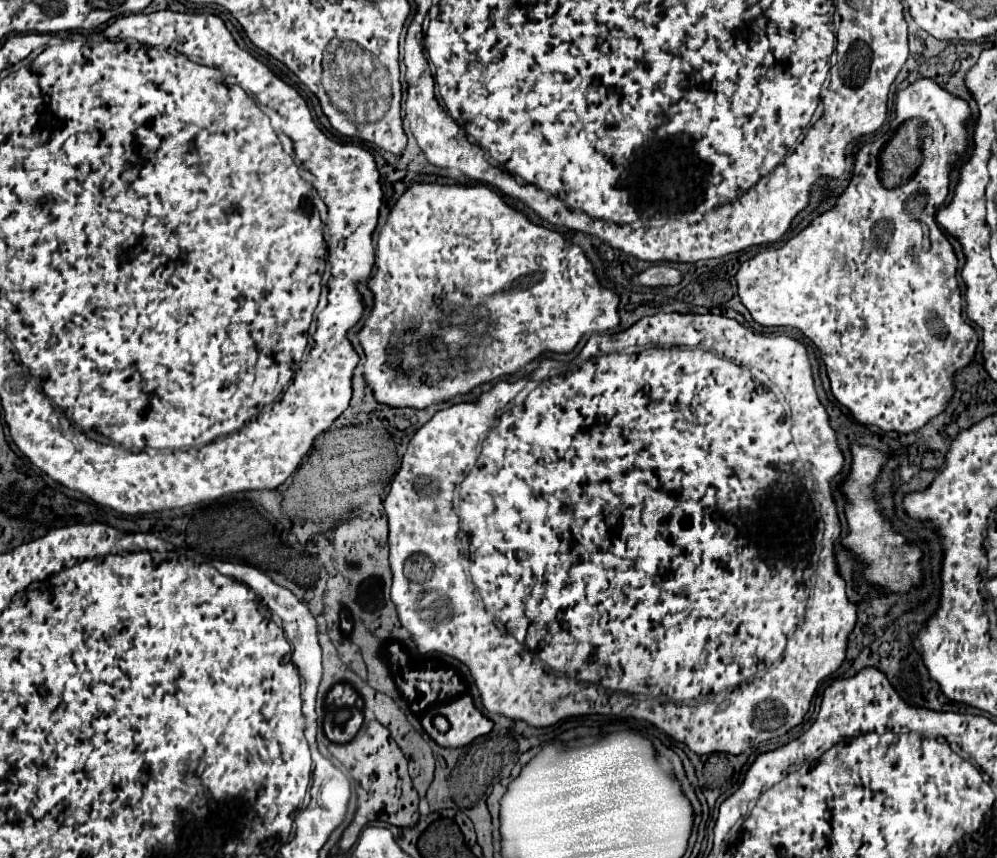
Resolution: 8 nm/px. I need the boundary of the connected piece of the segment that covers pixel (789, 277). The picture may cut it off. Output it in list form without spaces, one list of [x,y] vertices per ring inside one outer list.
[[[920,77],[914,83],[910,83],[906,89],[898,91],[896,95],[896,111],[894,119],[890,123],[890,131],[864,147],[858,149],[856,153],[856,163],[854,163],[854,173],[848,183],[848,187],[842,191],[842,195],[836,199],[834,207],[818,215],[810,225],[806,225],[794,239],[788,239],[784,247],[773,248],[768,246],[762,248],[756,257],[744,261],[736,273],[736,283],[738,283],[738,295],[744,307],[750,311],[752,319],[764,327],[785,327],[790,326],[800,329],[822,353],[822,359],[828,369],[830,377],[830,387],[832,395],[852,413],[852,417],[862,423],[862,425],[874,425],[882,431],[898,431],[898,433],[916,433],[920,431],[930,419],[936,415],[944,413],[946,407],[950,405],[954,397],[954,383],[952,375],[960,369],[964,369],[968,363],[974,361],[976,347],[978,347],[978,335],[976,331],[962,321],[962,297],[960,297],[960,287],[956,279],[958,271],[958,257],[942,233],[938,221],[934,219],[934,211],[940,209],[940,205],[946,201],[948,191],[950,191],[950,173],[958,159],[966,153],[968,149],[968,119],[972,117],[972,111],[968,103],[946,89],[942,89],[934,79],[930,77]]]

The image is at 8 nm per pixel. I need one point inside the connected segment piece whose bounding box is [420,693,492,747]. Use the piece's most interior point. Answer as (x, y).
(467, 722)

